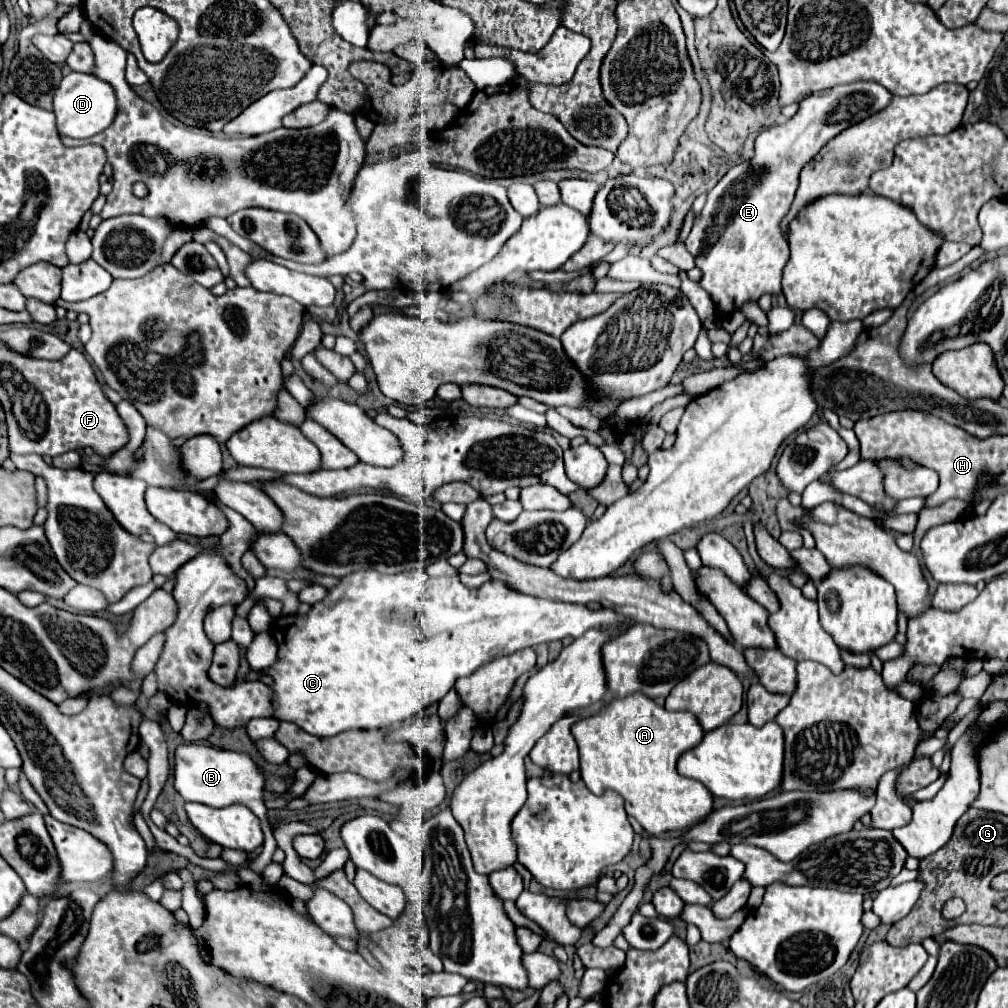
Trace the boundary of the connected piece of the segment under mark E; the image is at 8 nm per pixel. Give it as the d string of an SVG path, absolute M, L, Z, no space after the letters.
M855 81L809 95L801 101L795 117L759 133L755 139L755 157L749 161L747 173L745 165L735 165L707 193L703 213L685 239L685 247L703 271L699 285L711 295L719 319L739 311L749 299L757 301L763 293L773 295L781 291L789 245L781 237L779 221L793 203L801 167L811 161L829 139L849 125L879 113L891 99L893 93L877 81Z

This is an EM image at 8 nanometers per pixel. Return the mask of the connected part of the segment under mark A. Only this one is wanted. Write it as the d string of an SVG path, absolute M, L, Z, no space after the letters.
M633 693L623 699L611 699L607 707L595 717L587 717L573 725L575 741L581 755L581 779L595 793L603 795L605 791L615 791L625 799L627 813L637 819L637 823L649 835L663 835L669 831L683 831L697 823L703 823L707 815L713 813L713 795L705 785L695 779L685 779L677 773L679 757L695 749L703 741L703 729L687 711L667 711L659 707L653 699Z

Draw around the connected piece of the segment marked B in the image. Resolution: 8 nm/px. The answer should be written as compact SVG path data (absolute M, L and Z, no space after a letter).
M181 743L175 749L175 789L185 801L203 803L209 807L227 807L233 803L247 805L261 821L265 819L267 807L263 803L263 773L251 761L249 755L235 751L223 751L211 745L199 743Z

